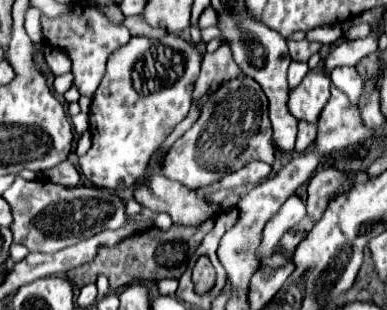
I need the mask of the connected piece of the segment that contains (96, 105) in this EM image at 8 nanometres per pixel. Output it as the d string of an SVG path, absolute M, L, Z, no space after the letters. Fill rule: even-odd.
M168 34L164 38L132 38L124 48L110 56L104 80L100 82L100 88L96 88L90 106L92 148L78 160L86 182L98 188L122 190L132 188L146 174L152 156L158 152L162 142L172 134L176 124L188 116L194 82L200 74L200 62L202 56L194 44L176 34Z

